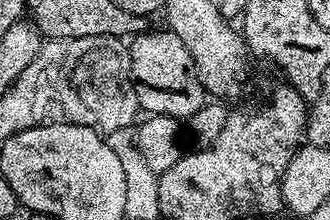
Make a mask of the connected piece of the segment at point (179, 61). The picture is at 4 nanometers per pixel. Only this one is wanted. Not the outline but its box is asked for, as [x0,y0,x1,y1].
[128,30,207,118]

